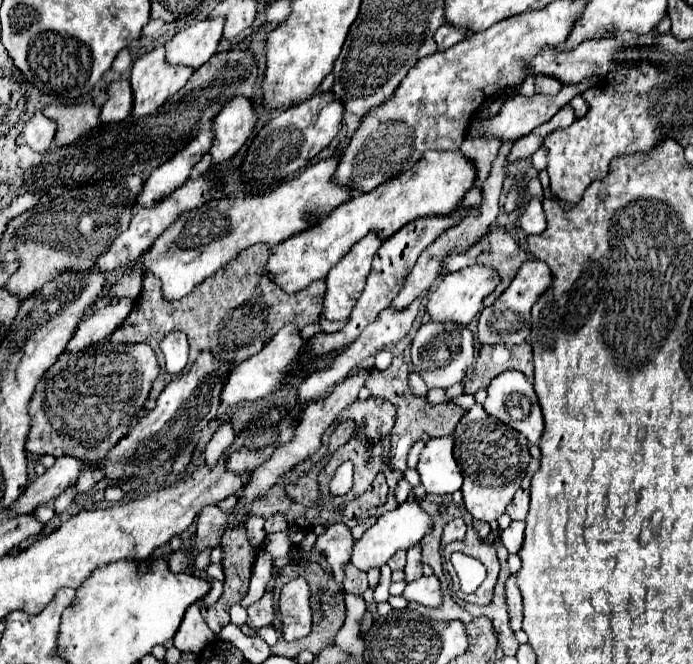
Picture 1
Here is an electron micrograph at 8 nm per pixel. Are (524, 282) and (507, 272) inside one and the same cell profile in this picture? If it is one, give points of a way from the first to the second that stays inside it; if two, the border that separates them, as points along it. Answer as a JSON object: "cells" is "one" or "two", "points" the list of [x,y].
{"cells":"two","points":[[483,307],[493,306],[493,303],[510,286],[518,270],[524,265],[524,262],[527,262],[529,259]]}

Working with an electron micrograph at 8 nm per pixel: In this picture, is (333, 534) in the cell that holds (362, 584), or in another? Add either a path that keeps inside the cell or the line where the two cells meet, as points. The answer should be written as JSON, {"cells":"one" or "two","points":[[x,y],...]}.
{"cells":"two","points":[[342,585],[345,576],[344,566],[349,561],[351,561]]}

